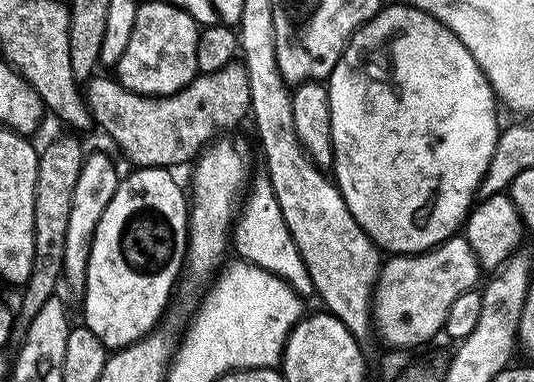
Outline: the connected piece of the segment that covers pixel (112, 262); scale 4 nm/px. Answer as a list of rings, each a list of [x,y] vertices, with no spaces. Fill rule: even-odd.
[[[142,167],[133,169],[129,176],[122,178],[117,185],[117,192],[111,197],[111,201],[107,205],[107,209],[103,209],[103,217],[99,221],[99,225],[93,234],[93,248],[91,249],[91,257],[89,265],[85,269],[85,282],[83,290],[85,290],[85,319],[84,326],[91,329],[91,333],[95,333],[95,337],[99,337],[101,344],[106,349],[120,349],[122,347],[130,347],[136,343],[138,339],[148,335],[150,331],[158,326],[157,318],[165,311],[165,306],[169,303],[169,294],[173,291],[173,286],[177,283],[177,274],[182,274],[183,268],[187,263],[187,248],[189,245],[189,212],[191,210],[190,200],[181,192],[181,187],[177,184],[177,179],[172,170],[163,167]]]

